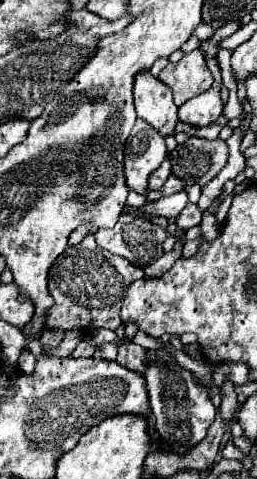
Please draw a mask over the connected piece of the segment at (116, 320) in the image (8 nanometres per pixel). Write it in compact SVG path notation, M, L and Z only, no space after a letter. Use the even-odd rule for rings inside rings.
M89 233L83 243L67 247L49 269L49 293L53 297L53 307L47 311L45 327L47 329L79 329L89 333L93 329L117 329L121 321L121 305L127 293L127 287L143 277L143 269L129 265L129 261L105 253Z

